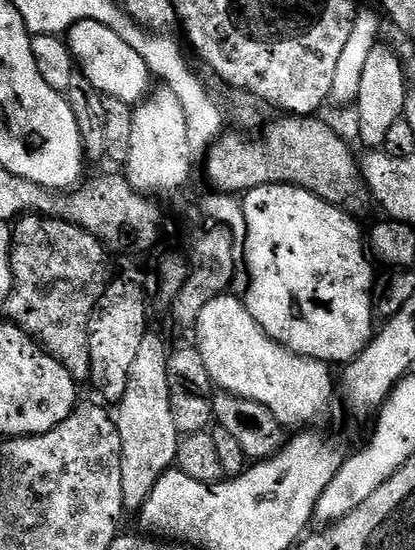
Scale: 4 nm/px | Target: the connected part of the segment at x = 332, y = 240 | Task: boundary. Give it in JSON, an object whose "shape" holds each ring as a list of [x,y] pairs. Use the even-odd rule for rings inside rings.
{"shape":[[[284,184],[246,190],[243,205],[247,220],[243,262],[249,265],[249,295],[244,295],[243,301],[253,319],[280,346],[304,358],[348,364],[359,357],[375,333],[375,291],[367,242],[353,219],[356,217],[301,186]]]}

